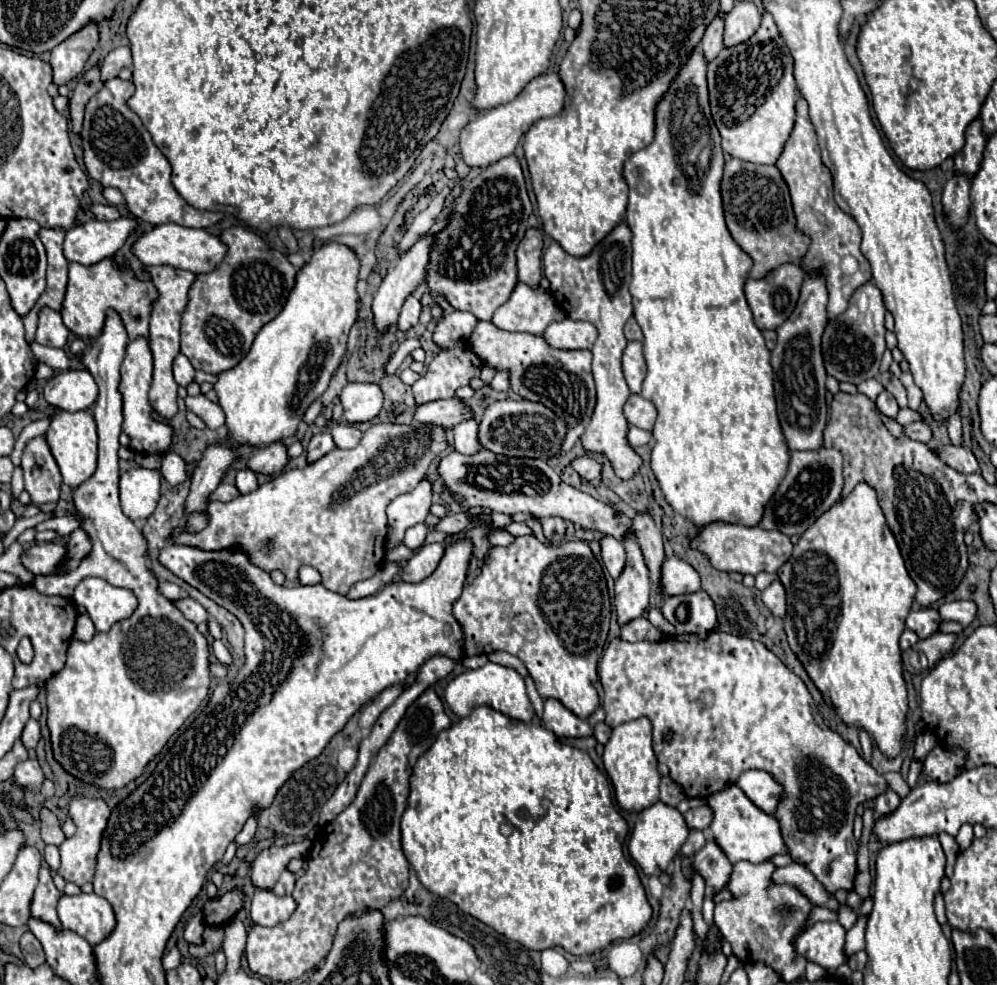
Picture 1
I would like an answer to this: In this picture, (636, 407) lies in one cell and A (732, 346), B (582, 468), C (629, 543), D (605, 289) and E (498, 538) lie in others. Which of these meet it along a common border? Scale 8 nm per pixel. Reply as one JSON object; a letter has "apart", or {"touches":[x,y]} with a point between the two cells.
{"A":{"touches":[654,406]},"B":"apart","C":"apart","D":{"touches":[623,408]},"E":"apart"}

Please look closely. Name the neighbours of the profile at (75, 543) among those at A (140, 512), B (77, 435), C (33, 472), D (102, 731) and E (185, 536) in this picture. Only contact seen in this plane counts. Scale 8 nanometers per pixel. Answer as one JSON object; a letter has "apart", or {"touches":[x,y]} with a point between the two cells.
{"A":"apart","B":"apart","C":"apart","D":{"touches":[85,558]},"E":"apart"}

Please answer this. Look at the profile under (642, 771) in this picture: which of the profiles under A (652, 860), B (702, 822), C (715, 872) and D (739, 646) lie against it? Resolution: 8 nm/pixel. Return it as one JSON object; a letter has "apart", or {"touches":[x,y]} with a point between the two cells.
{"A":{"touches":[646,807]},"B":"apart","C":"apart","D":{"touches":[652,732]}}

